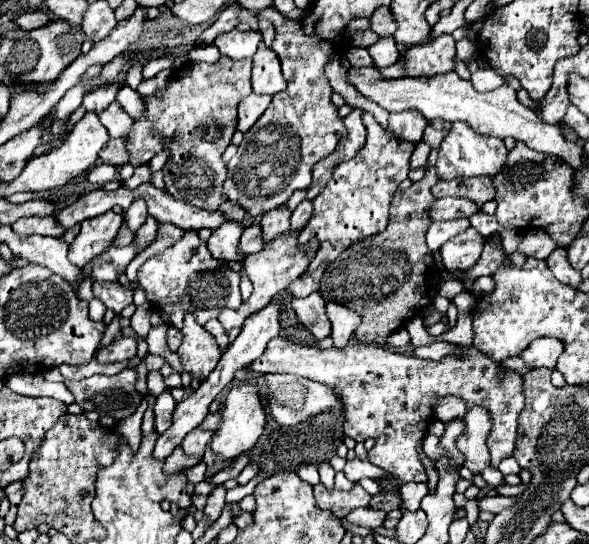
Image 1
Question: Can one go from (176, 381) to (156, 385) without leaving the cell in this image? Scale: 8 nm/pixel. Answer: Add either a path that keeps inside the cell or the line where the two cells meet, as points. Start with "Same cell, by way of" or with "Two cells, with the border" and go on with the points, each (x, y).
Two cells, with the border (160, 371), (160, 374), (162, 374), (162, 376), (164, 377), (164, 382), (166, 382), (166, 386), (168, 386), (168, 389)

